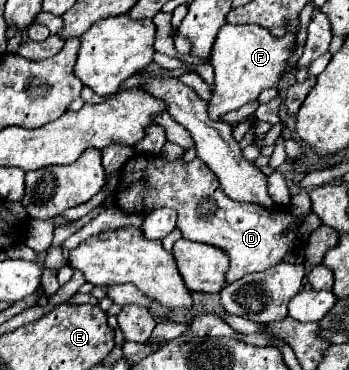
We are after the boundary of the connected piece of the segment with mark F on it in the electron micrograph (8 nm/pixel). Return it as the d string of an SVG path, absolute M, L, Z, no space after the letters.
M226 23L218 37L216 47L212 49L212 67L214 67L214 89L208 103L210 119L220 121L226 113L240 109L250 101L258 101L264 89L276 87L282 79L288 59L296 49L296 33L286 31L286 35L274 37L268 29L260 25L230 25Z

